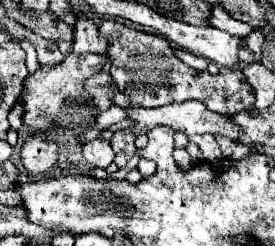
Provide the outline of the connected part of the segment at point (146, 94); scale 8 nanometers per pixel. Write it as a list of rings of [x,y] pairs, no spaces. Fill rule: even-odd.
[[[105,19],[101,23],[101,27],[99,27],[99,35],[103,39],[107,39],[107,43],[109,43],[107,57],[111,61],[111,69],[113,69],[113,71],[109,69],[109,73],[115,79],[115,85],[117,85],[119,93],[127,95],[133,105],[139,105],[139,107],[163,107],[167,103],[183,103],[183,101],[189,101],[189,99],[197,99],[209,111],[217,111],[217,113],[223,113],[223,115],[233,115],[235,111],[249,109],[249,107],[255,105],[255,91],[247,83],[247,79],[245,79],[241,69],[221,69],[221,73],[217,73],[217,75],[211,75],[209,71],[195,71],[195,69],[191,69],[189,65],[185,65],[183,61],[179,61],[173,55],[173,47],[171,47],[171,43],[167,43],[165,37],[141,33],[141,31],[137,31],[133,27],[117,23],[115,19]]]

